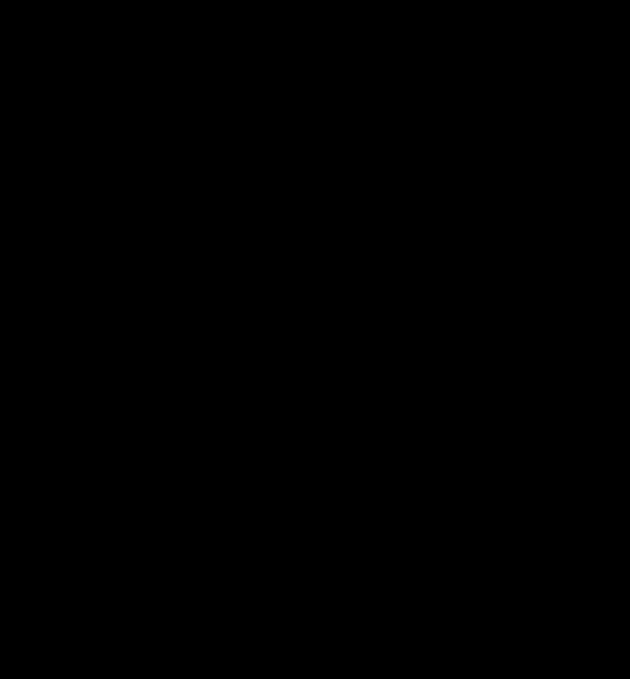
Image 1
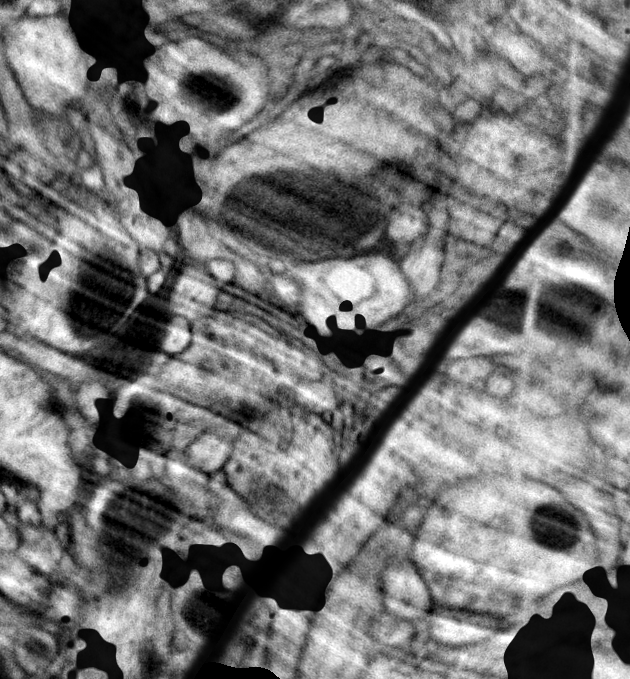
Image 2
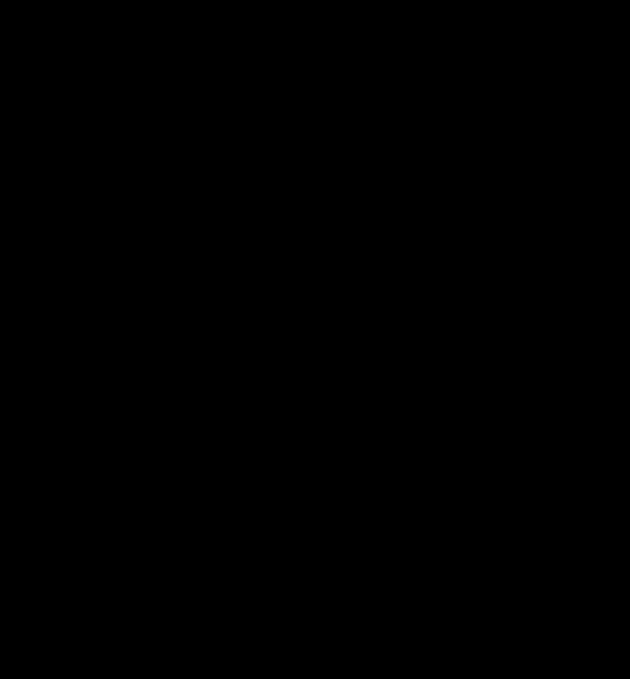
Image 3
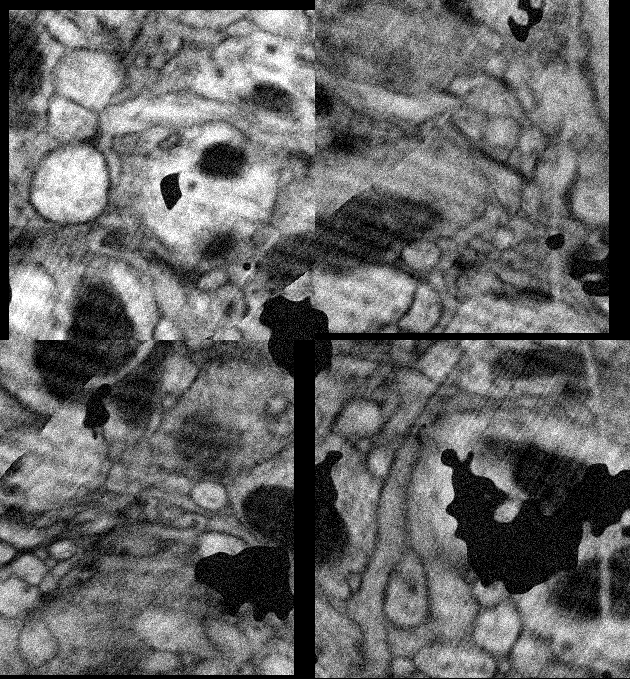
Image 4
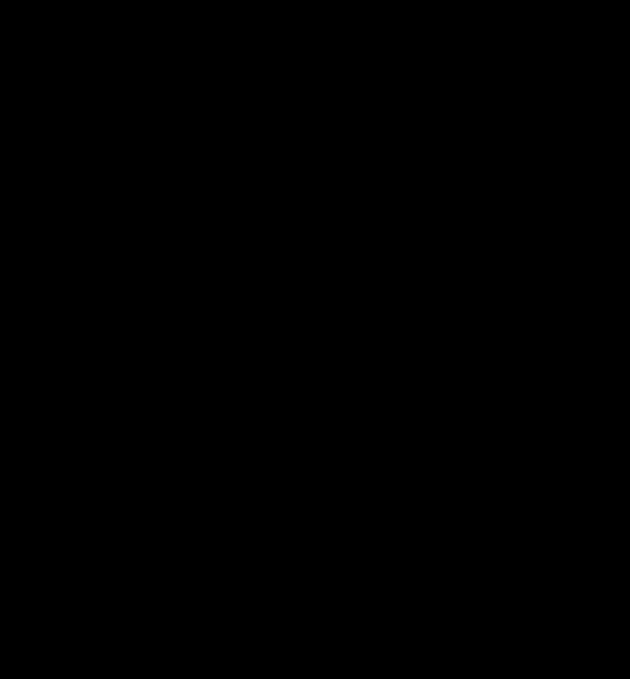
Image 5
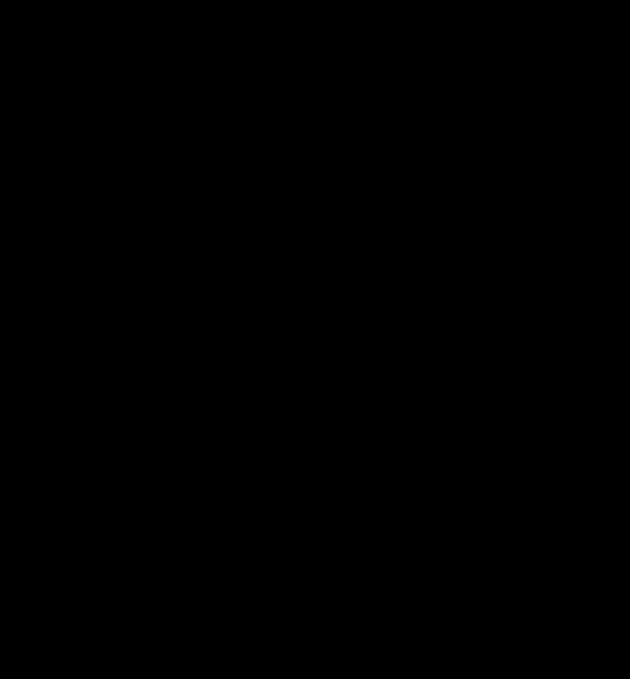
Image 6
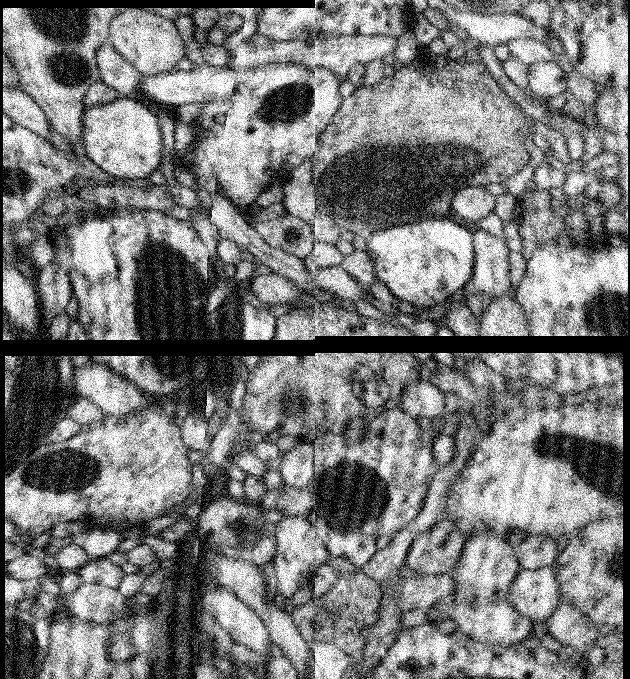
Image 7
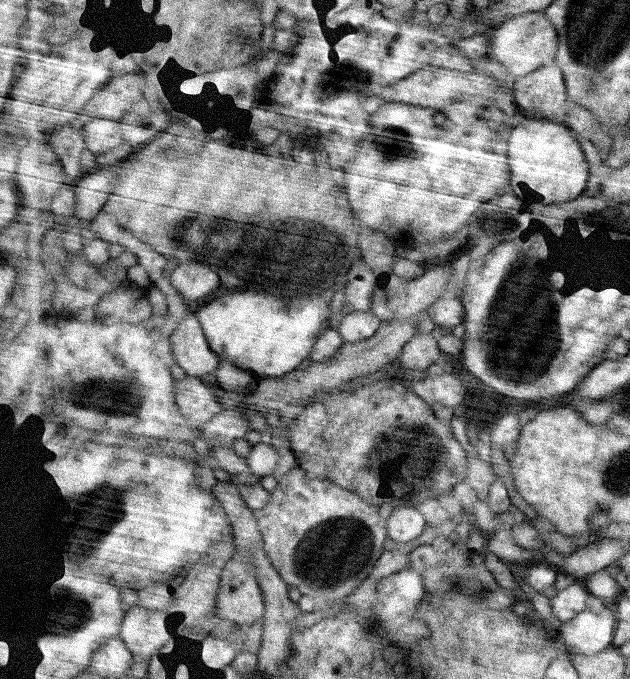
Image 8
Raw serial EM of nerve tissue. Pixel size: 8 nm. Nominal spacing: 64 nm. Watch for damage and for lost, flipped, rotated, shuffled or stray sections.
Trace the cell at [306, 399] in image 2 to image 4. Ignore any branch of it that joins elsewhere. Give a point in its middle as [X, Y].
[366, 418]

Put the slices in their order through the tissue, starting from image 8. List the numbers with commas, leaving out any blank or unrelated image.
8, 4, 7, 2

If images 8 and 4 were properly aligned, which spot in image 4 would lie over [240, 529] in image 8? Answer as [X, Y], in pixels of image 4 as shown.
[399, 504]

